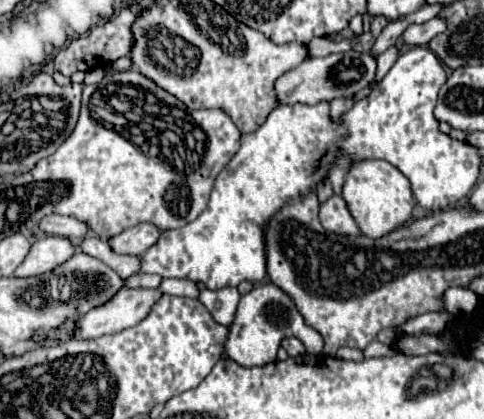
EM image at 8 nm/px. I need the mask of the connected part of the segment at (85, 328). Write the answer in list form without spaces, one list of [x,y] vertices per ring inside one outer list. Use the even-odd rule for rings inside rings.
[[[120,289],[102,307],[90,309],[76,321],[74,339],[96,339],[134,327],[148,315],[160,295],[158,289]]]

